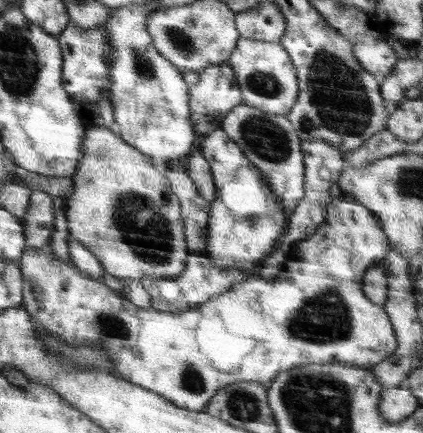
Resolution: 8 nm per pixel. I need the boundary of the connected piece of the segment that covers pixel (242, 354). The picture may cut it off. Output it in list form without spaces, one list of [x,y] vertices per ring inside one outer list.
[[[342,194],[342,197],[336,202],[331,202],[327,205],[326,217],[323,223],[316,229],[315,235],[309,237],[304,243],[301,243],[295,254],[291,256],[294,259],[294,265],[288,267],[286,273],[282,273],[280,277],[274,279],[246,279],[242,283],[232,285],[228,291],[220,293],[198,304],[193,308],[188,308],[188,311],[183,312],[162,312],[156,309],[141,308],[134,305],[129,299],[125,298],[121,293],[110,289],[108,285],[104,285],[100,280],[94,280],[84,275],[80,270],[60,263],[54,253],[50,251],[50,245],[44,245],[36,251],[32,249],[24,249],[22,257],[20,257],[17,265],[19,265],[22,273],[22,285],[24,285],[24,300],[21,302],[31,315],[32,321],[44,328],[50,329],[50,333],[54,334],[54,338],[62,340],[68,346],[102,344],[106,350],[106,356],[112,359],[116,366],[116,375],[126,381],[133,382],[134,385],[140,385],[144,389],[149,389],[158,395],[162,395],[166,400],[173,402],[174,405],[188,409],[188,411],[202,411],[206,405],[213,399],[218,391],[225,388],[227,385],[241,381],[255,381],[263,386],[269,387],[272,380],[286,370],[301,367],[306,364],[344,364],[351,366],[371,367],[378,362],[390,357],[390,353],[397,347],[397,336],[393,330],[393,323],[390,321],[389,314],[385,312],[384,307],[374,304],[362,291],[362,277],[368,269],[376,265],[383,266],[386,263],[386,254],[389,251],[389,238],[386,237],[378,215],[374,214],[373,210],[366,208],[360,202],[354,200],[352,196]]]

